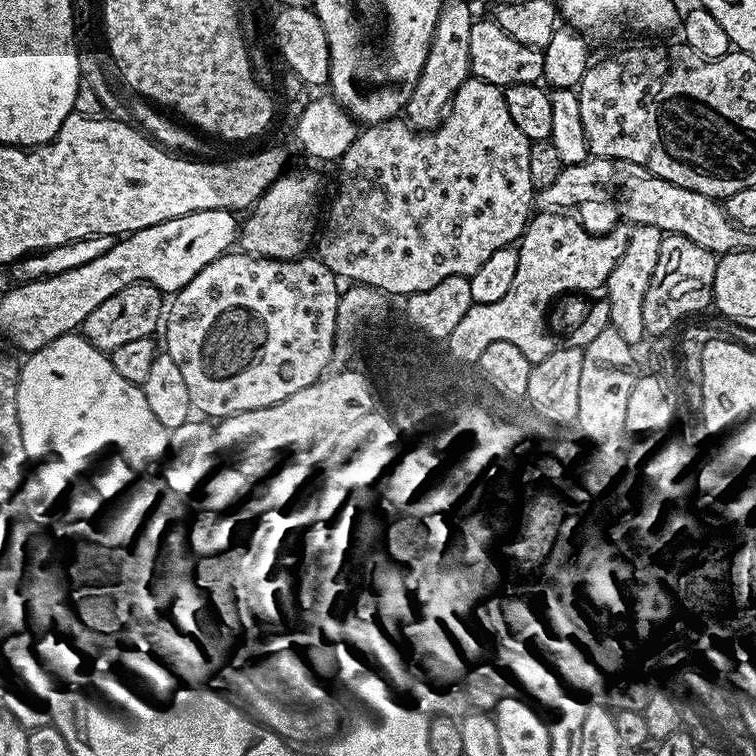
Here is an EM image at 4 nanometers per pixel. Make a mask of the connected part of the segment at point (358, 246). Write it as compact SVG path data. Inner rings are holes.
M475 78L464 80L462 86L458 86L440 123L431 130L417 130L400 118L367 125L338 161L340 181L336 184L336 197L328 208L328 221L325 224L323 221L322 231L318 236L318 258L341 281L348 280L344 282L378 288L389 297L407 298L415 292L430 290L430 286L438 286L442 278L472 277L478 266L482 266L482 262L488 261L498 250L513 247L523 236L528 221L534 215L534 189L530 182L531 145L532 141L526 138L526 134L522 134L522 130L518 130L514 118L510 118L510 110L506 110L506 98L501 88Z

